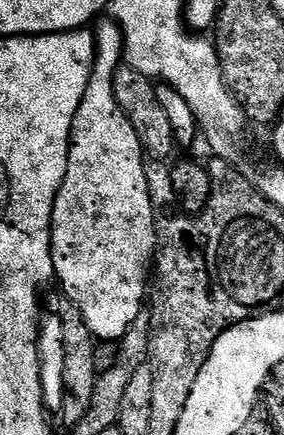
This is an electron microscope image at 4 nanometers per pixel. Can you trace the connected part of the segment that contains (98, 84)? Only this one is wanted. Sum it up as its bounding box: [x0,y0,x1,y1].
[51,17,158,341]

